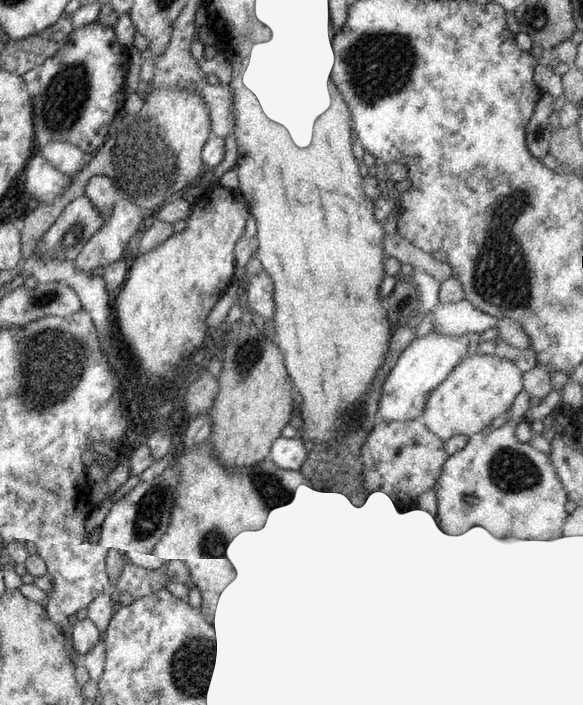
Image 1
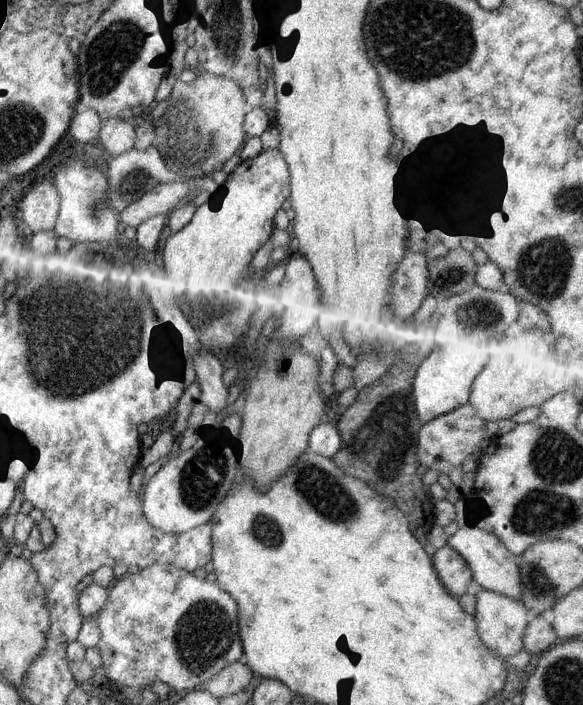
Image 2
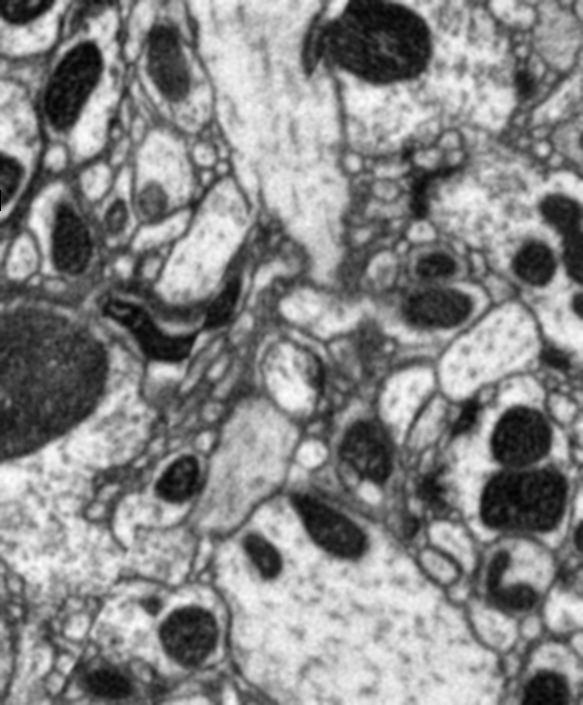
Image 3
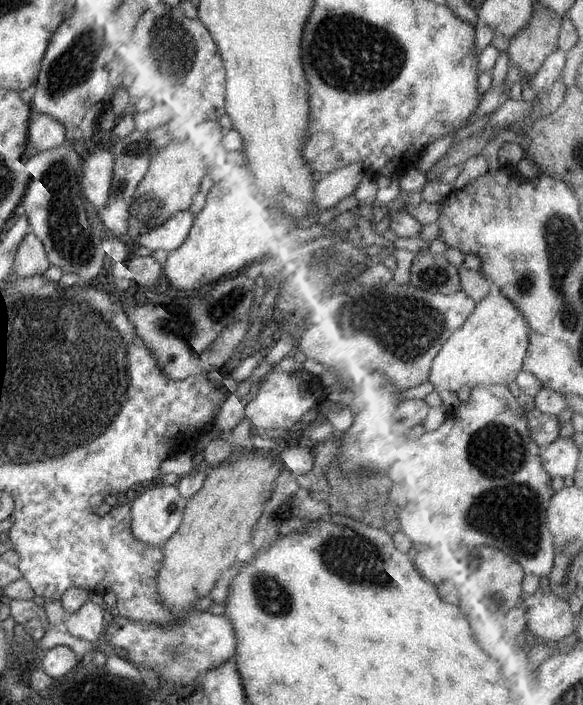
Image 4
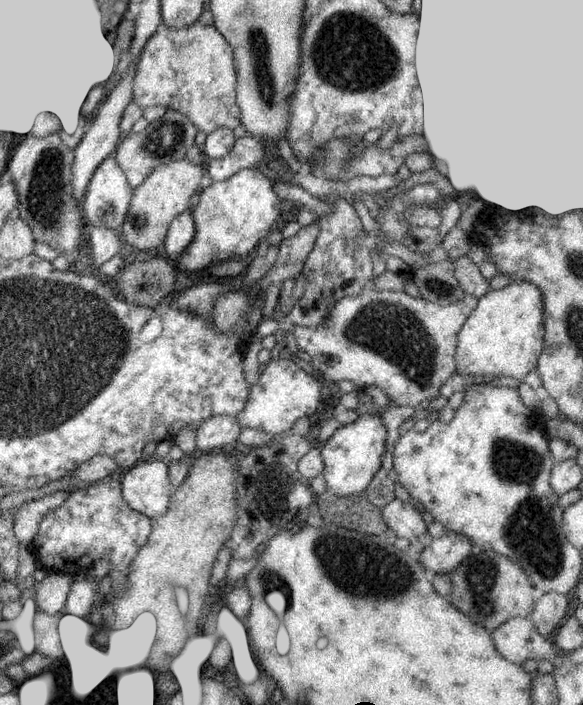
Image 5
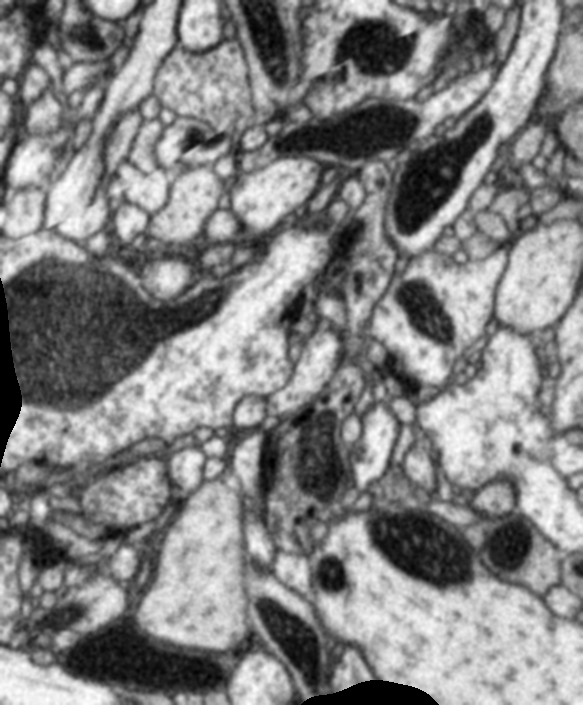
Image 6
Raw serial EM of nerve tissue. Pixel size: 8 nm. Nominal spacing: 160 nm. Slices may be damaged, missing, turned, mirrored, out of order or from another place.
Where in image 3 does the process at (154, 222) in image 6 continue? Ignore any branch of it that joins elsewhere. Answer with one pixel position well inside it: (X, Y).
(164, 175)

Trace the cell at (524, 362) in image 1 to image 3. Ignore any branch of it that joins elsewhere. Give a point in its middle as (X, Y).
(402, 395)

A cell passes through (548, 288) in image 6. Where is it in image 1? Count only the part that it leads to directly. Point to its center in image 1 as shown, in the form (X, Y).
(482, 388)

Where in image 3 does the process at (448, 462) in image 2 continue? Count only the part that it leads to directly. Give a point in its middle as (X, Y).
(433, 421)

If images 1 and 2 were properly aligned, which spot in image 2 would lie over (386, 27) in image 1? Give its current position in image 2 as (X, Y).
(443, 2)

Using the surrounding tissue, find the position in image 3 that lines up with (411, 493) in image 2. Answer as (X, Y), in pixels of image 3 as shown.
(393, 505)

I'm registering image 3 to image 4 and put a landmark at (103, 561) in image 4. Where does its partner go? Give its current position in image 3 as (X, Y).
(90, 557)

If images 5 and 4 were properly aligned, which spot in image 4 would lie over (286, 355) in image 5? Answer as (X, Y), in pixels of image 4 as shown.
(285, 362)

